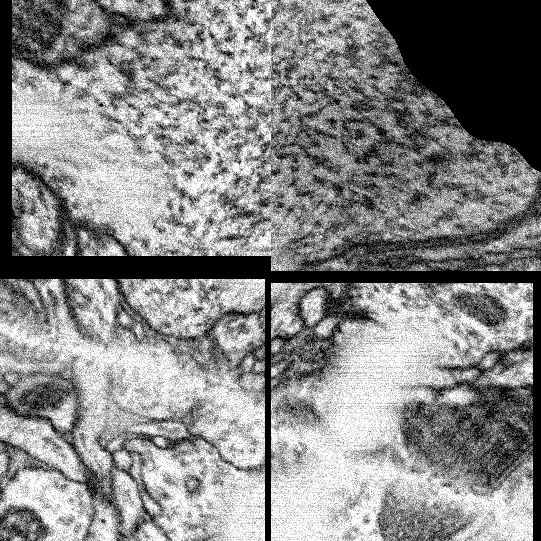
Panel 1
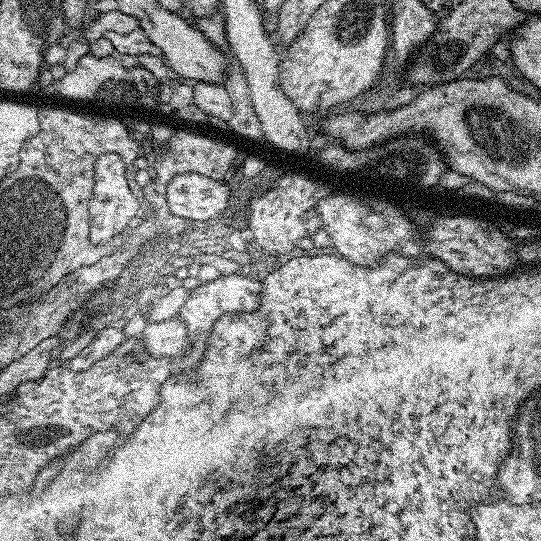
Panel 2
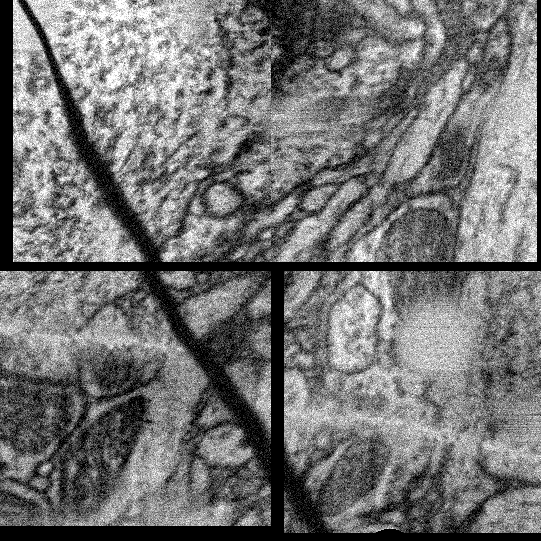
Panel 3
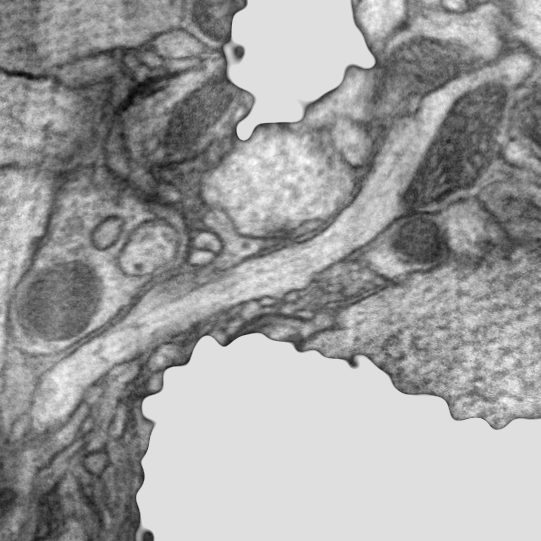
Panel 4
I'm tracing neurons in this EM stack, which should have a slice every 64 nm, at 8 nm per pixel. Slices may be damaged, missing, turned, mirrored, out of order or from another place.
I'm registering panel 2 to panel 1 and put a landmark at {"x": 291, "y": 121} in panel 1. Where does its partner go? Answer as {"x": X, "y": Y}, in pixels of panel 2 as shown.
{"x": 302, "y": 477}

